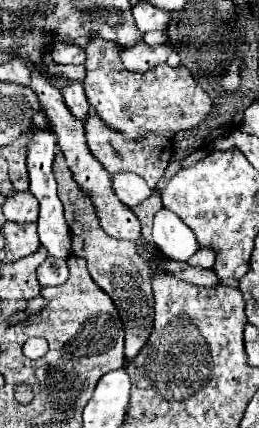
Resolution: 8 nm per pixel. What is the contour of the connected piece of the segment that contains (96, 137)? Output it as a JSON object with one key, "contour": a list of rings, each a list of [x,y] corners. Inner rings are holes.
{"contour":[[[89,111],[87,123],[85,123],[85,135],[87,135],[89,151],[105,167],[105,171],[109,175],[117,175],[119,171],[131,171],[131,173],[141,175],[151,189],[155,189],[157,181],[161,179],[161,175],[167,169],[169,159],[173,155],[173,143],[171,143],[171,139],[167,139],[163,135],[145,135],[139,141],[129,141],[123,135],[119,135],[117,131],[111,131],[101,121],[101,117],[95,111]]]}

